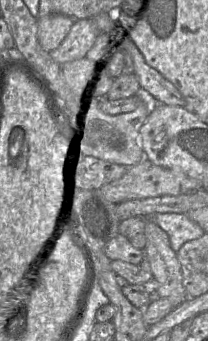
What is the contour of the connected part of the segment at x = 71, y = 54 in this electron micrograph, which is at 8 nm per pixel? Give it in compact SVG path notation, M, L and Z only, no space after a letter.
M92 18L76 19L60 45L49 54L58 64L84 58L93 46L97 33Z

